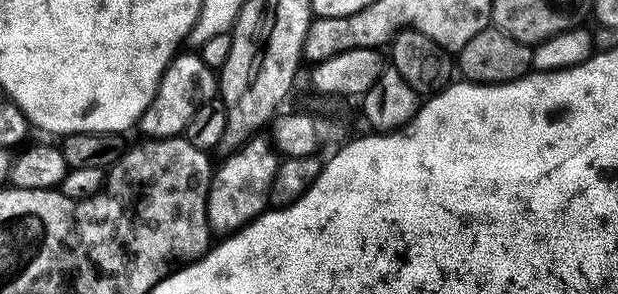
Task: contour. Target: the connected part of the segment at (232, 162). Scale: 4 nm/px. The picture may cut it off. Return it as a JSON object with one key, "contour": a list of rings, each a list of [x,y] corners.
{"contour":[[[262,139],[249,140],[243,148],[229,153],[219,168],[217,165],[206,203],[206,213],[215,233],[233,234],[267,211],[270,204],[270,187],[278,173],[280,156],[269,139]]]}

